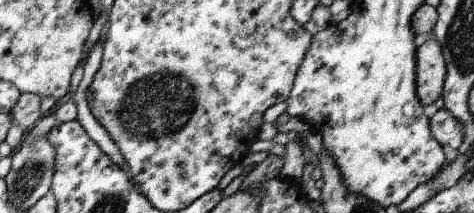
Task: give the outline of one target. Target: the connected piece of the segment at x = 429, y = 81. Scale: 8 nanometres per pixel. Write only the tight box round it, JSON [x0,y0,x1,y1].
[417,38,448,106]

